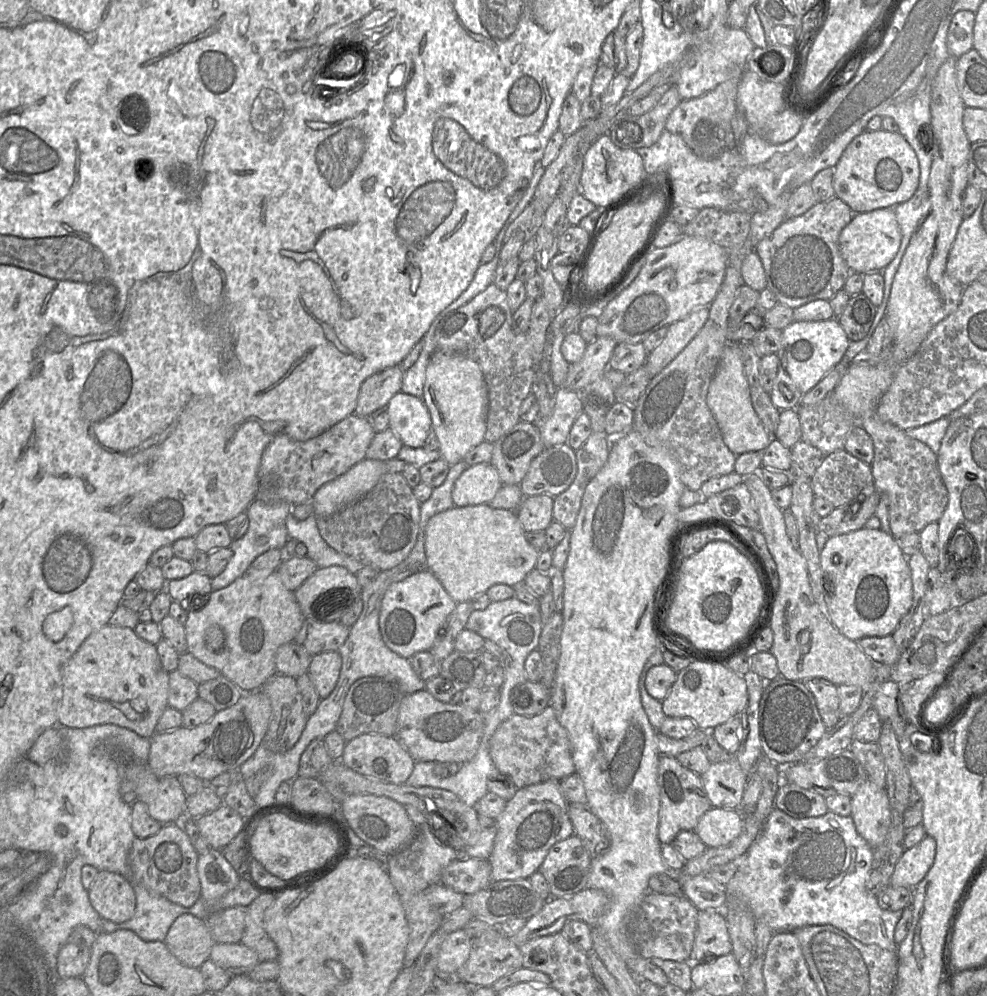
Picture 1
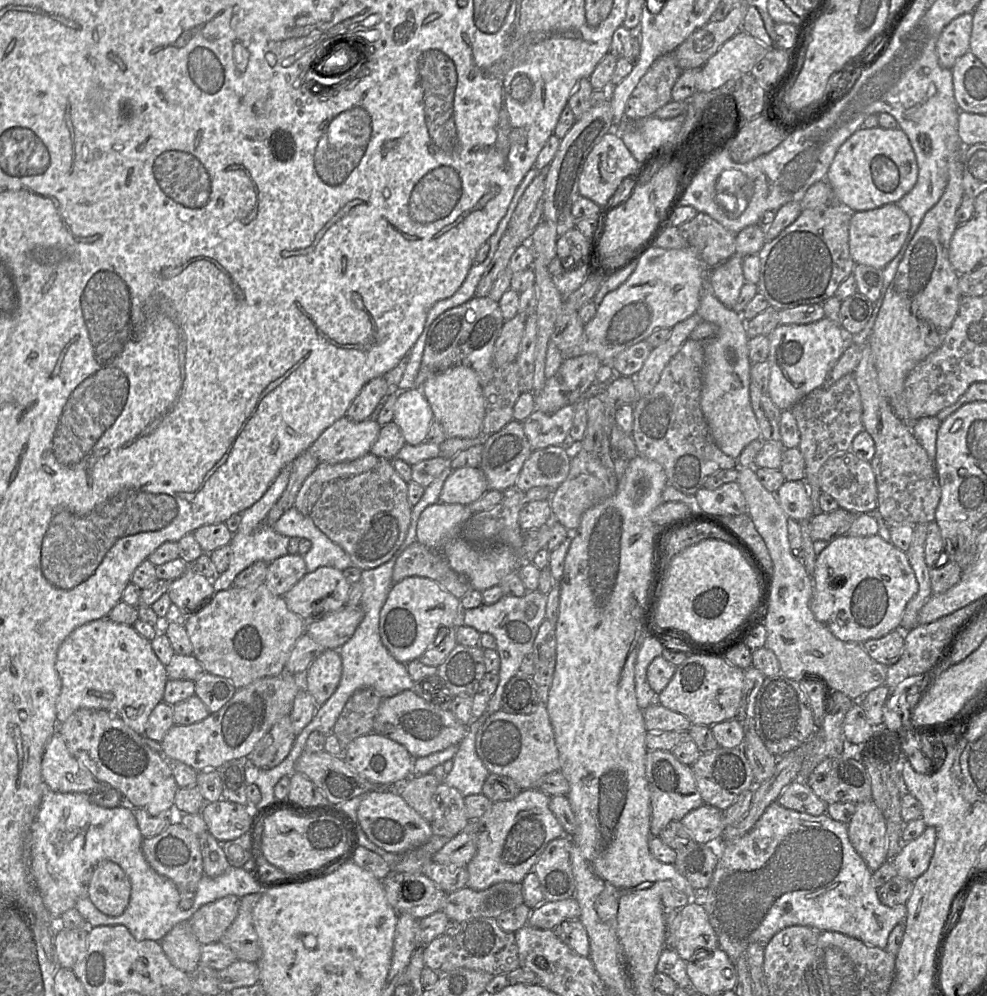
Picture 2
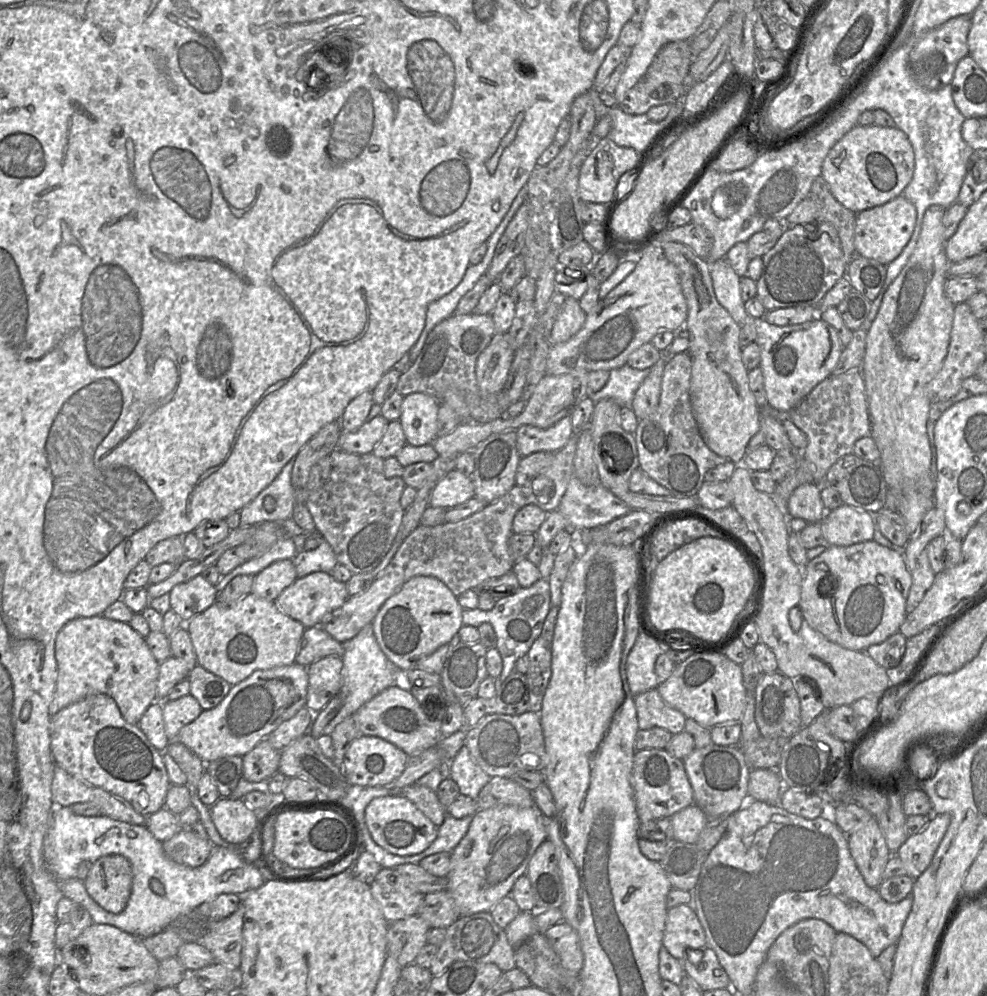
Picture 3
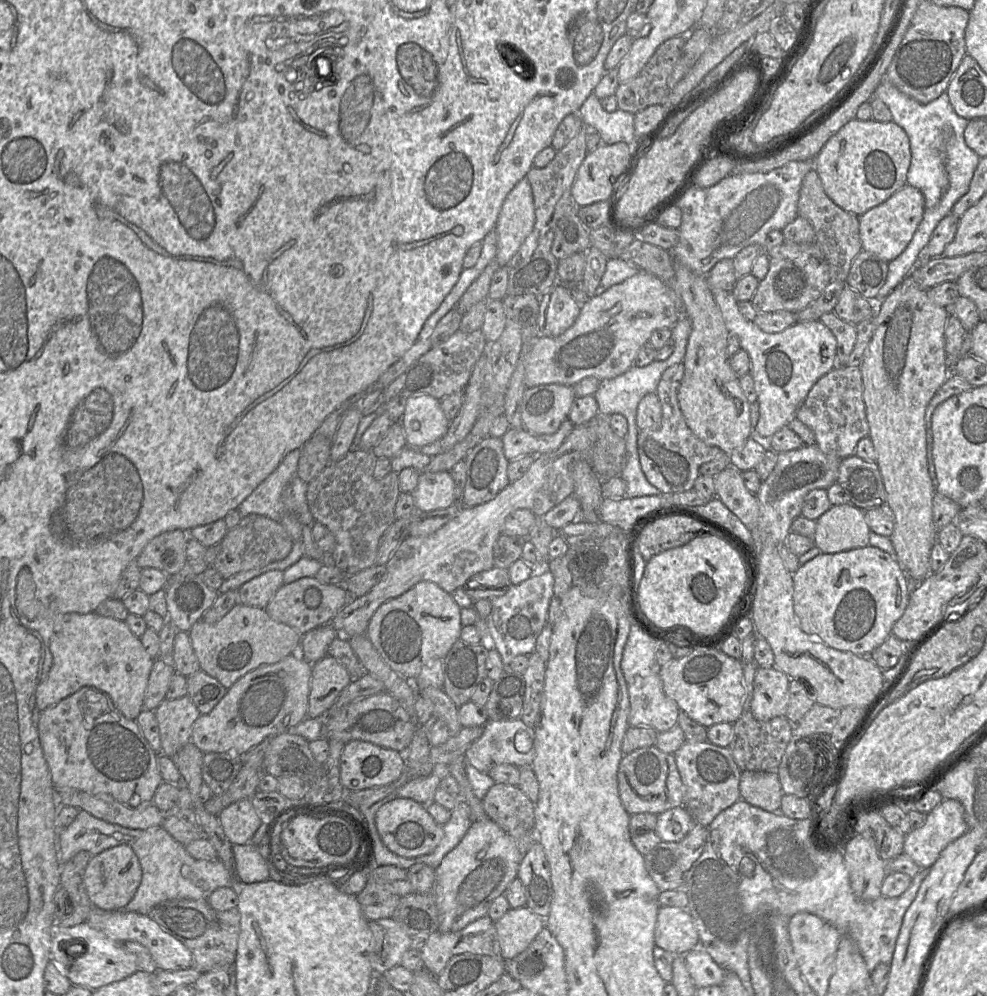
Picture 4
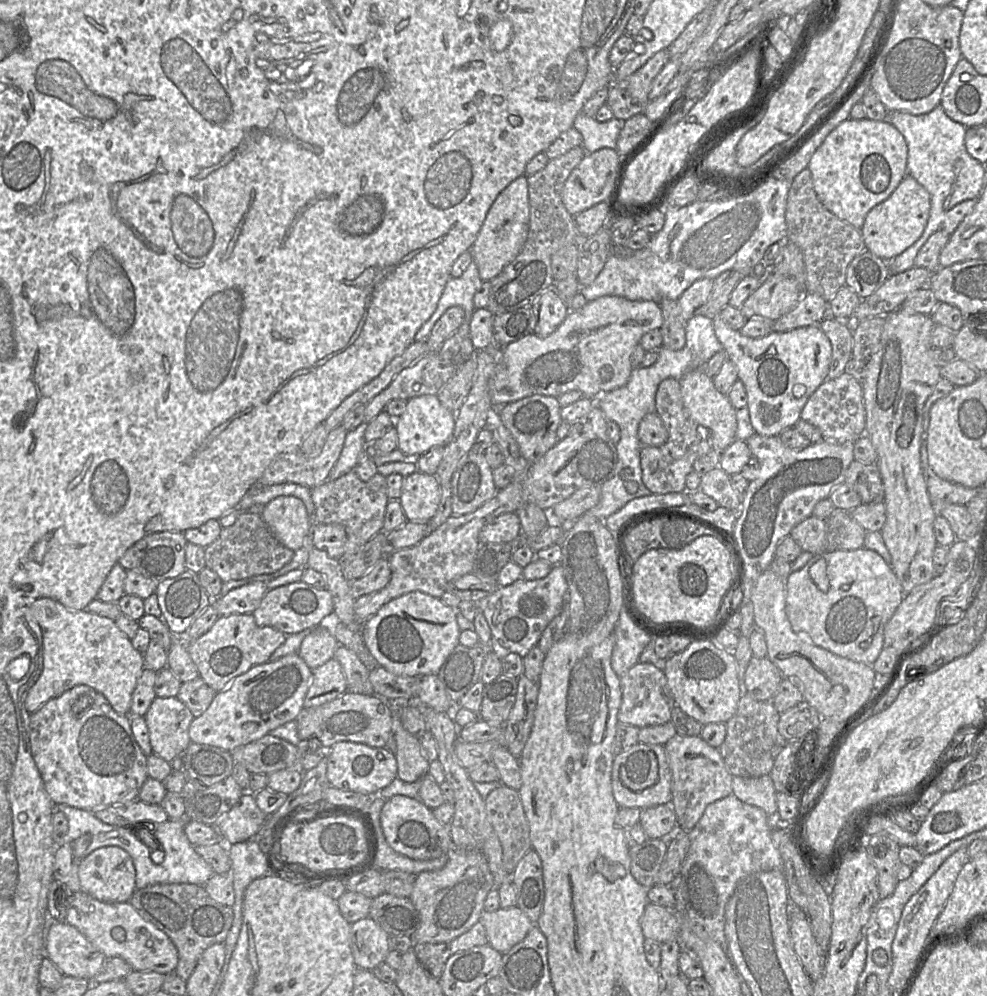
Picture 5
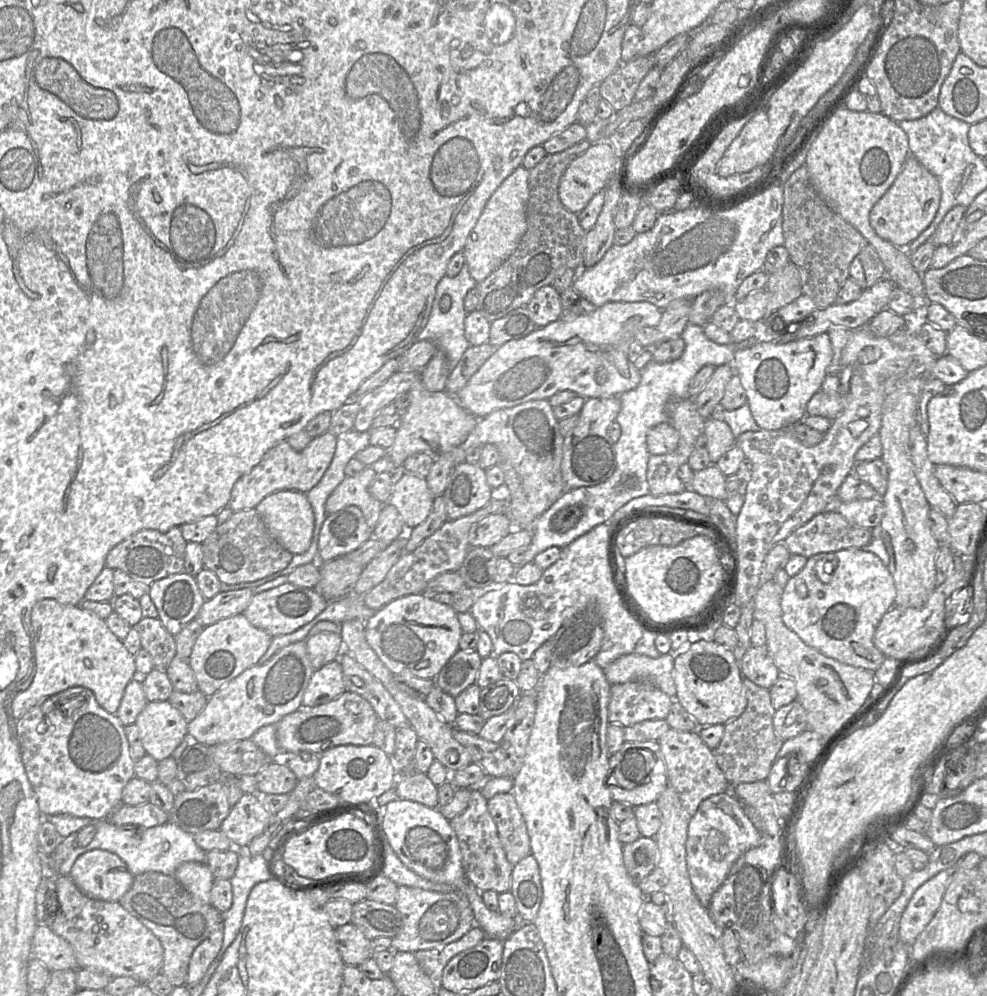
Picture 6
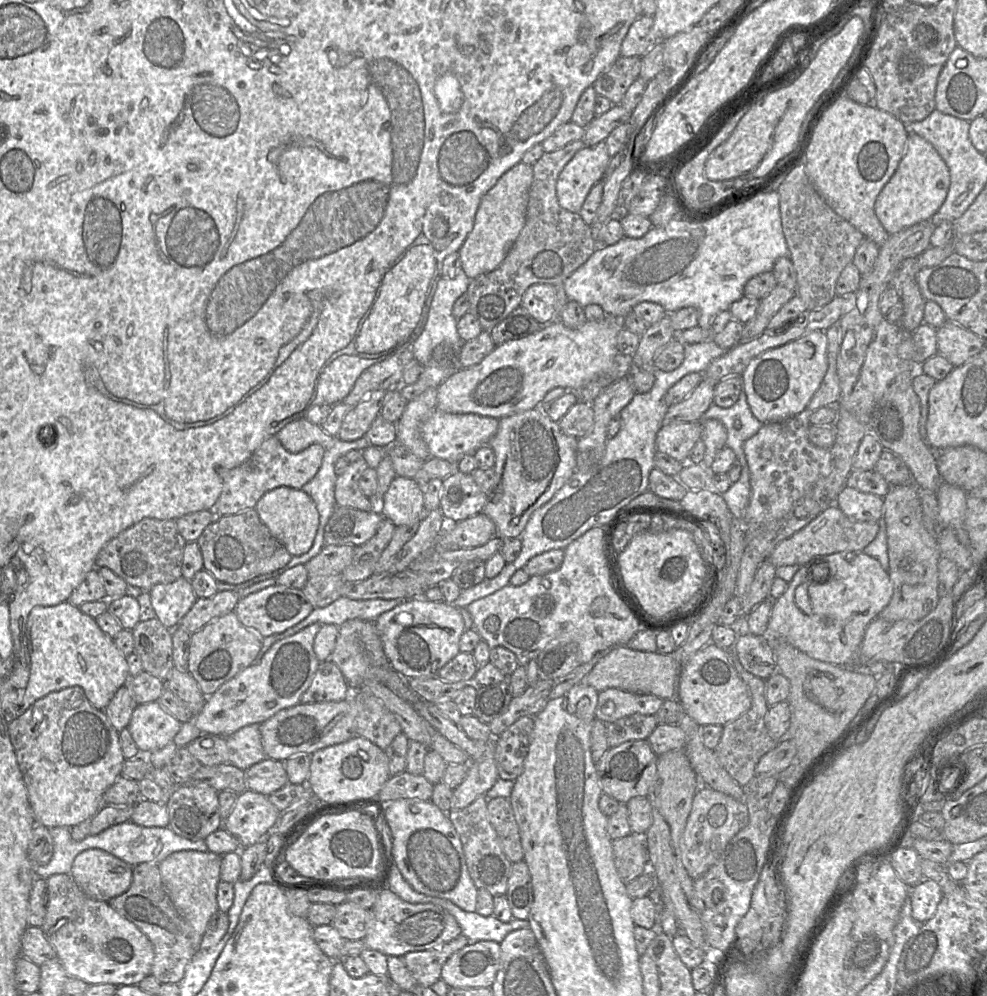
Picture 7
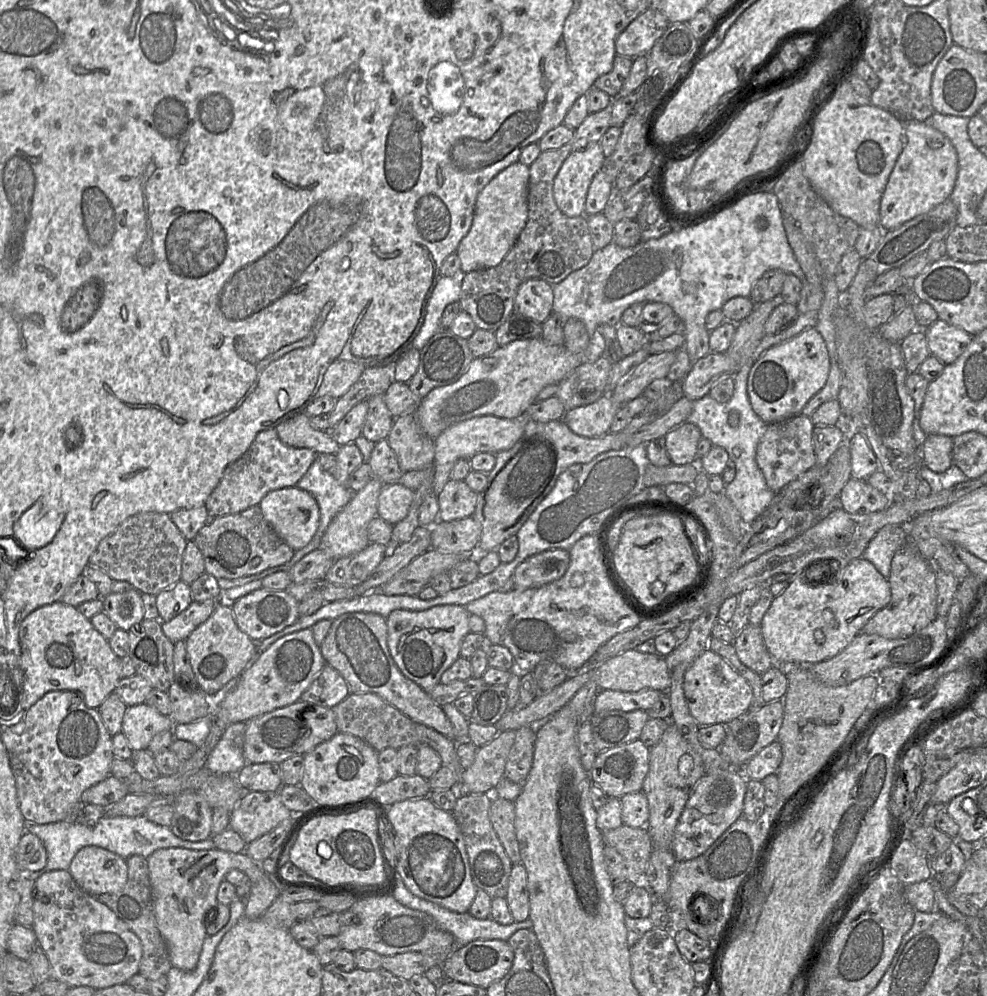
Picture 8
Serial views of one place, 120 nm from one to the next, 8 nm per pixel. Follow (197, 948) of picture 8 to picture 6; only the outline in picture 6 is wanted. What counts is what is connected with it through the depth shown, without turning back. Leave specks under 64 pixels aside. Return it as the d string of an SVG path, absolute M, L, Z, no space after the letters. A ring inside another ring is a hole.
M184 862L178 866L173 876L195 898L203 903L211 903L215 877L206 863Z

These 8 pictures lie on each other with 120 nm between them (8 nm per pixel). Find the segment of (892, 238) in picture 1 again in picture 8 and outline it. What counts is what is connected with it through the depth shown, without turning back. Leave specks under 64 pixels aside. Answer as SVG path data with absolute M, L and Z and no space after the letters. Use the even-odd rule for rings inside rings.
M924 122L904 123L904 147L890 173L879 208L879 225L889 231L949 199L957 178L957 153L950 140Z

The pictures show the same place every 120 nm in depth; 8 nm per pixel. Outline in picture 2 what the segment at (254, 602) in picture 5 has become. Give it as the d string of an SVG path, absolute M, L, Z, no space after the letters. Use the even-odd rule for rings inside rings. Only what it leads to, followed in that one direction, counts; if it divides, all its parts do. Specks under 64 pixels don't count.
M286 554L269 563L264 583L273 594L284 596L306 574L303 555Z

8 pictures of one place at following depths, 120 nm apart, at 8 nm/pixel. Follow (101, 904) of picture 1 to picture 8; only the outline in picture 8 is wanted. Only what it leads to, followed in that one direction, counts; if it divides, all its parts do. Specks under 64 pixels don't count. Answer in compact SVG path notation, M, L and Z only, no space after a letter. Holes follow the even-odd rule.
M85 846L73 857L69 872L89 895L120 892L128 879L126 859L99 846Z

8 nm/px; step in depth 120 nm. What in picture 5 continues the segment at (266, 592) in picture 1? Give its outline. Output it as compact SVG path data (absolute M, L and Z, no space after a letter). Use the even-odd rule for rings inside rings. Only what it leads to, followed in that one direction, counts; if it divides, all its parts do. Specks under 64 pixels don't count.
M252 613L231 614L219 617L205 634L187 641L187 649L197 666L199 677L219 692L251 667L268 662L286 638L285 633L273 627L257 625Z

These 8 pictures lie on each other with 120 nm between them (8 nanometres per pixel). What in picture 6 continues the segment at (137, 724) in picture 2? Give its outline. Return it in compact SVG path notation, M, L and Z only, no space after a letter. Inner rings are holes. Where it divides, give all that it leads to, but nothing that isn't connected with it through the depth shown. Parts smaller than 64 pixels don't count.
M45 598L33 606L31 626L32 669L25 680L31 678L31 683L10 696L13 718L18 720L47 697L75 686L90 689L102 708L116 714L127 684L138 675L134 655L112 633L105 620L79 605L64 605Z

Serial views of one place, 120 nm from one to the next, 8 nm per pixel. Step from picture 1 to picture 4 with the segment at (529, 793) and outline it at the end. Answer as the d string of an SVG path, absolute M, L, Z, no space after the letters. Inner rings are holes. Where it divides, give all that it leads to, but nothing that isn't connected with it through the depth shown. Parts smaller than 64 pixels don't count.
M490 818L473 822L461 842L435 868L435 882L430 894L435 900L439 913L438 931L456 932L486 916L492 901L504 895L508 885L517 877L524 855L518 849L515 840Z

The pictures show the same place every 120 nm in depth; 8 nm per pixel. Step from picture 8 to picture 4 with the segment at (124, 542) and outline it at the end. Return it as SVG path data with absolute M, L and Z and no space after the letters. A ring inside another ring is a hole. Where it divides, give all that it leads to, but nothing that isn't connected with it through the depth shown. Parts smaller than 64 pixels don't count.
M176 529L153 538L135 559L140 568L154 567L167 575L177 574L187 562L189 534Z

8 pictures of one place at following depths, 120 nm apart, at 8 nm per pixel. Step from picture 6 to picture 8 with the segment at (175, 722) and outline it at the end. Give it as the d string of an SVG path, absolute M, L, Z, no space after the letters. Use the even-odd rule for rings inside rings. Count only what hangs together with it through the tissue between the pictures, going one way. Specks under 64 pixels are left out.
M147 703L129 706L122 721L122 733L133 751L147 749L153 737L165 730L173 730L171 717L161 714Z

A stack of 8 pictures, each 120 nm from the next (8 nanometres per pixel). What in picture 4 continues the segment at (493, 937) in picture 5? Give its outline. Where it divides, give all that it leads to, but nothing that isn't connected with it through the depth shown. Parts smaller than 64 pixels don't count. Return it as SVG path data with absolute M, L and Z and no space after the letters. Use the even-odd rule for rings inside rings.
M526 906L510 908L494 925L505 961L523 952L544 928L543 919Z

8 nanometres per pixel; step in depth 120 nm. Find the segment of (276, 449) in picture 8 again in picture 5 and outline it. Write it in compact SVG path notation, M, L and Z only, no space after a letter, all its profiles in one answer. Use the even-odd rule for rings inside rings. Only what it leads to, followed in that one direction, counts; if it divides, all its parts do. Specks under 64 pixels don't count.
M341 425L332 429L321 453L316 457L307 457L299 449L278 454L256 483L260 486L296 483L311 490L321 485L327 481L331 469L341 454L347 432Z

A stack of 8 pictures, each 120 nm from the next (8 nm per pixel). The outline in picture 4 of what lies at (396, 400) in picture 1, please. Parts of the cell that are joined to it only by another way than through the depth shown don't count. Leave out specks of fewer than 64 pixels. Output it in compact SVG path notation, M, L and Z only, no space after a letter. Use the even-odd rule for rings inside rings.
M428 394L407 398L400 423L403 426L407 446L413 448L421 448L440 440L450 425L440 400Z

